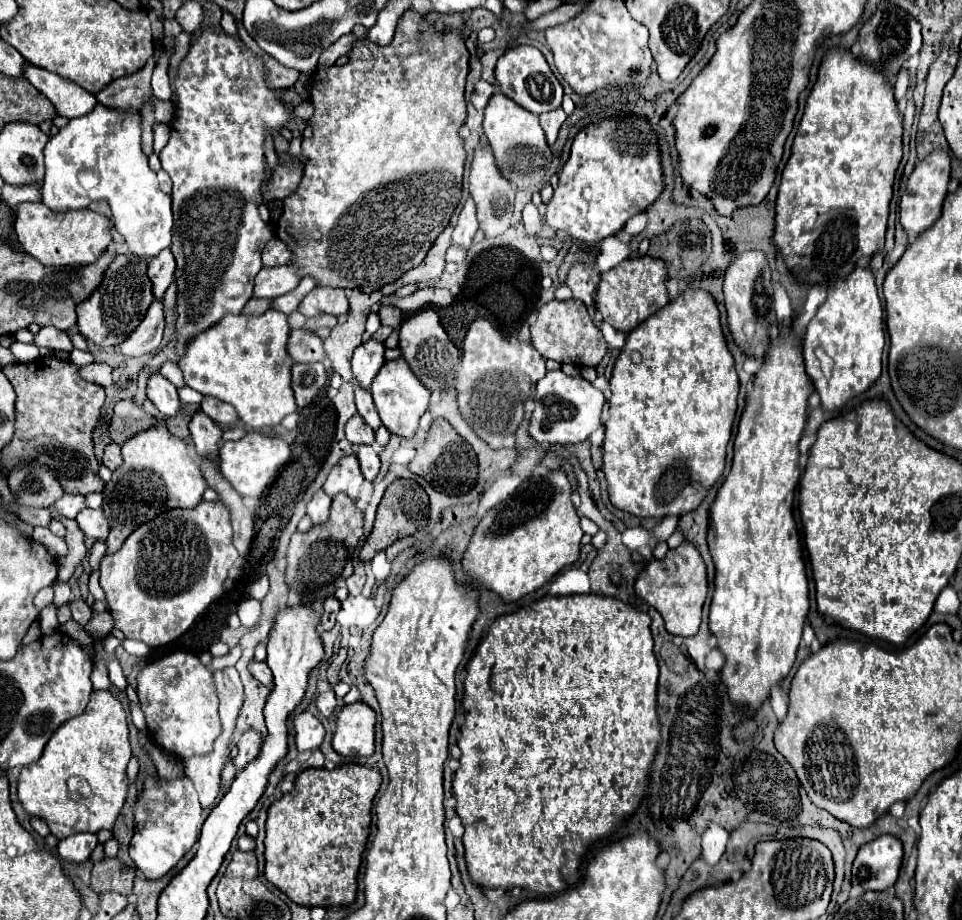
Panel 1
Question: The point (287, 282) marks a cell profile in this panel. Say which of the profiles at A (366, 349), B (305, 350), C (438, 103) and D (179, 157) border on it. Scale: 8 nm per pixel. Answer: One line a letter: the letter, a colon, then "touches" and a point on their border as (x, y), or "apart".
A: apart
B: apart
C: touches (296, 269)
D: touches (253, 282)

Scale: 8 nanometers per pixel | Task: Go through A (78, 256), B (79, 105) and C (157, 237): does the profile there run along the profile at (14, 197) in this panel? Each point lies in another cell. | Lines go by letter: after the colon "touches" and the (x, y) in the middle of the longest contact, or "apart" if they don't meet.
A: touches (27, 201)
B: apart
C: touches (40, 192)

